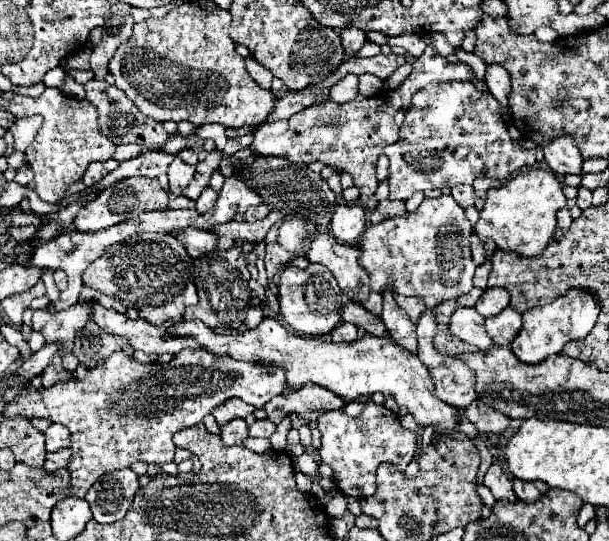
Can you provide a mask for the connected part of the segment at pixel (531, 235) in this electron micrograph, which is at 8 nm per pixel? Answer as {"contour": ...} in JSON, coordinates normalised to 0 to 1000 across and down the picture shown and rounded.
{"contour":[[[870,312],[851,320],[828,346],[801,353],[778,427],[788,442],[808,438],[811,449],[828,464],[844,464],[857,475],[880,475],[897,460],[913,427],[916,386],[926,386],[929,379],[933,368],[923,357],[923,338],[916,327],[900,312]]]}

